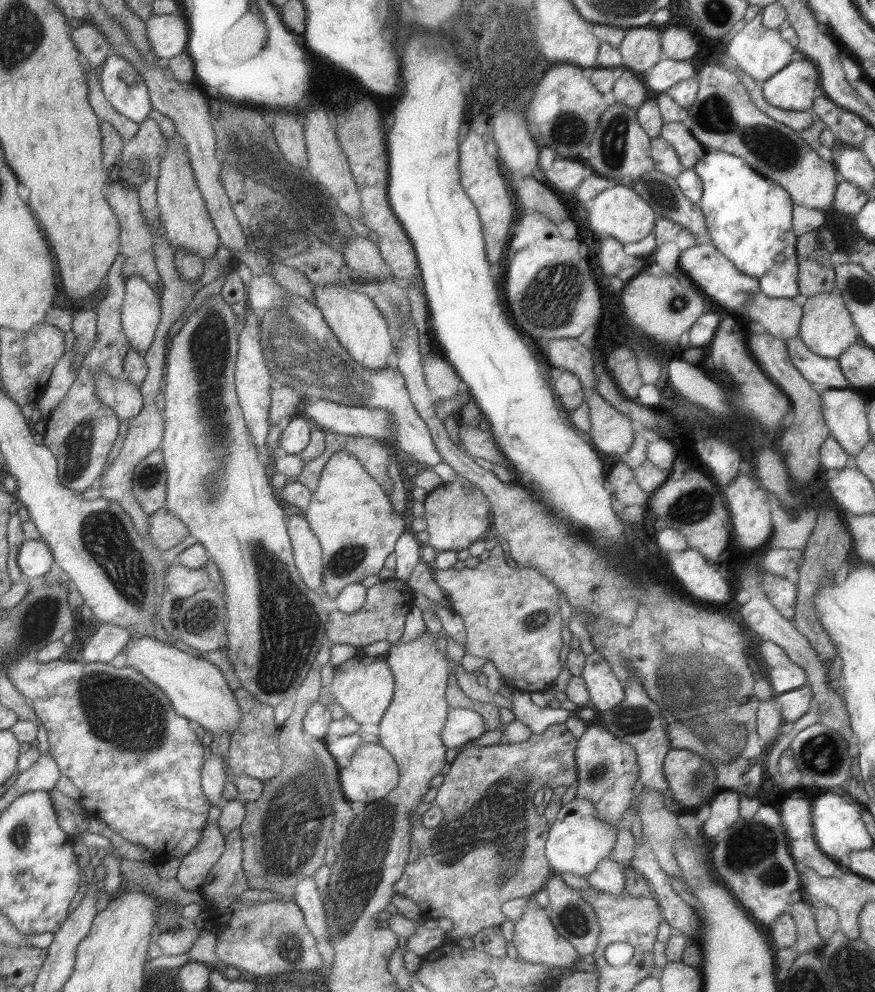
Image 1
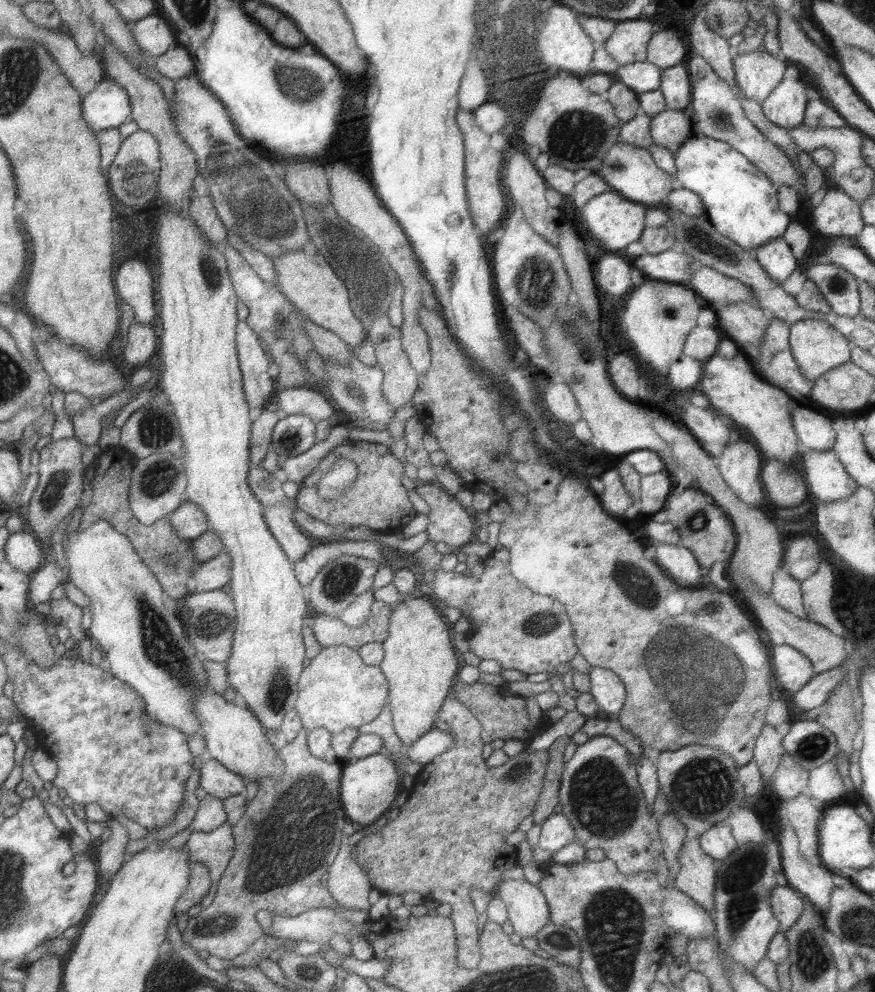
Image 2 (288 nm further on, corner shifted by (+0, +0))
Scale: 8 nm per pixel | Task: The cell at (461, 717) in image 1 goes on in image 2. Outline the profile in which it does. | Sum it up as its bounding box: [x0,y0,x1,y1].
[403,728,453,766]

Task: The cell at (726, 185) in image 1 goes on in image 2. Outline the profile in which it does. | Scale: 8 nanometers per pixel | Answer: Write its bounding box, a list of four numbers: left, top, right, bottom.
[675,136,799,284]

